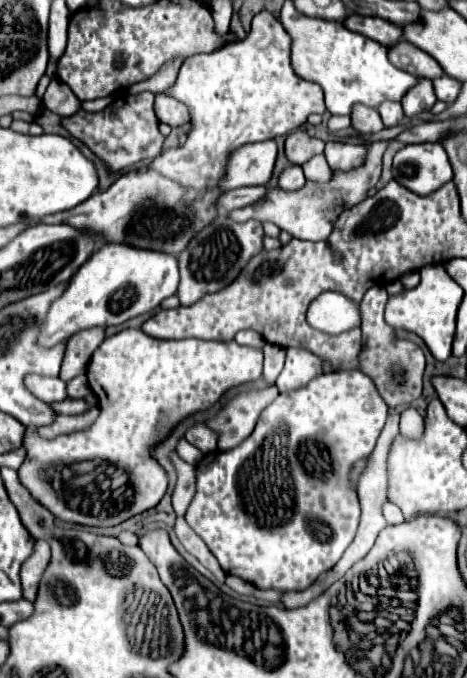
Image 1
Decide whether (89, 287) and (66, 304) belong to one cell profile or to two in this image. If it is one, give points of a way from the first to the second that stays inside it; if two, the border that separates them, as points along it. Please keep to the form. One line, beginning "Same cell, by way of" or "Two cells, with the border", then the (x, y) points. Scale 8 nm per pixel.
Same cell, by way of (74, 307)

